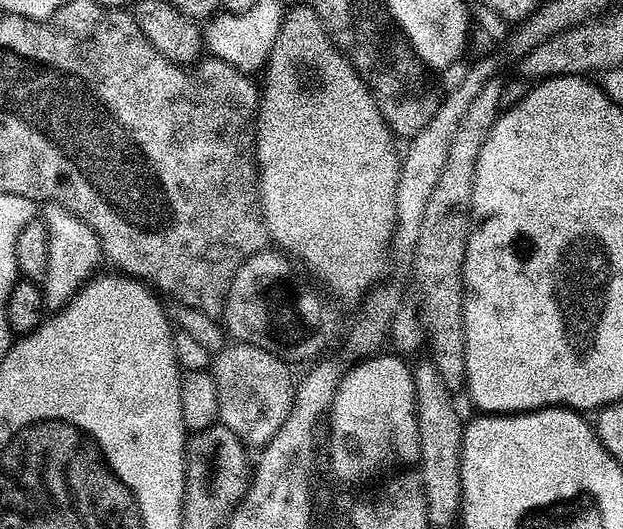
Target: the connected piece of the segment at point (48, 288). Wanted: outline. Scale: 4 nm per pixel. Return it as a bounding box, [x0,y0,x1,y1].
[41,201,103,312]

